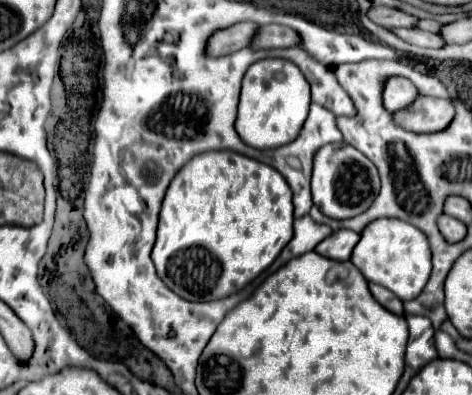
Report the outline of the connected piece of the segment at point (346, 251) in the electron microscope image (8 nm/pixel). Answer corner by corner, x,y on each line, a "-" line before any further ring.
339,230
339,232
333,232
329,238
325,238
323,242
319,242
315,252
325,256
325,258
343,262
343,260
351,258
351,252
357,246
359,238
361,236
353,230

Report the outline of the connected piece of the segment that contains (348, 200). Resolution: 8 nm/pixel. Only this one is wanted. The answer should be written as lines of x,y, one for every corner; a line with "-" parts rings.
343,142
327,144
315,154
311,192
313,192
313,202
319,206
319,210
325,216
335,220
347,220
347,218
355,218
357,214
363,214
377,198
379,186
381,186
381,178
377,168
367,160
367,156
363,156
353,146

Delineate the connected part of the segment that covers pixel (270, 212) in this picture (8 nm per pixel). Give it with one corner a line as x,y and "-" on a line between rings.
231,150
205,152
187,162
167,188
159,214
153,262
159,278
177,296
189,302
213,302
239,292
269,268
287,242
291,242
291,234
291,188
275,168

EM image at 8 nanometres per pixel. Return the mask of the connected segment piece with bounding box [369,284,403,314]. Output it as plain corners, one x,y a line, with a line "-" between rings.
369,284
369,290
371,290
371,294
375,296
375,300
377,300
381,306
385,306
389,312
393,312
393,314
403,314
403,302
401,302
391,290
387,290
387,288
379,286
379,284

